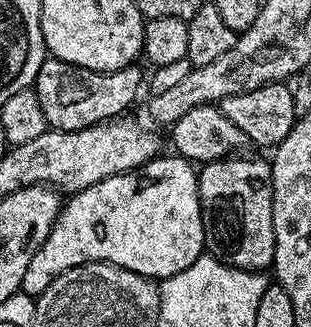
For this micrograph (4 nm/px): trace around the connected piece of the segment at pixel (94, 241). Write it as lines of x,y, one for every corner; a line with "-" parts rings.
165,153
156,159
152,159
150,163
144,163
138,167
136,171
126,171
123,175
112,175
103,181
99,181
95,185
91,185
82,191
74,191
64,200
63,206
55,225
51,229
51,233
47,233
47,241
43,241
43,245
37,247
37,252
31,257
31,262
27,264
27,273
23,273
23,281
21,282
21,291
36,297
43,293
43,289
47,289
47,285
51,285
51,281
55,281
55,277
59,277
63,273
67,273
67,269
75,269
82,267
88,263
110,263
116,267
127,269
131,273
139,273
145,278
154,281
160,281
171,277
175,273
183,273
183,269
187,269
187,265
191,265
205,251
205,230
203,229
203,217
201,216
201,202
199,201
199,185
197,177
199,171
188,159
180,157
176,153

